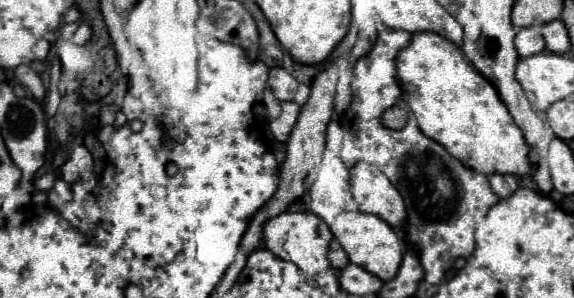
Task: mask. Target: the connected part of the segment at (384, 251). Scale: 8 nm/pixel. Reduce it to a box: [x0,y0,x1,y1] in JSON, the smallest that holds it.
[331,211,403,281]

